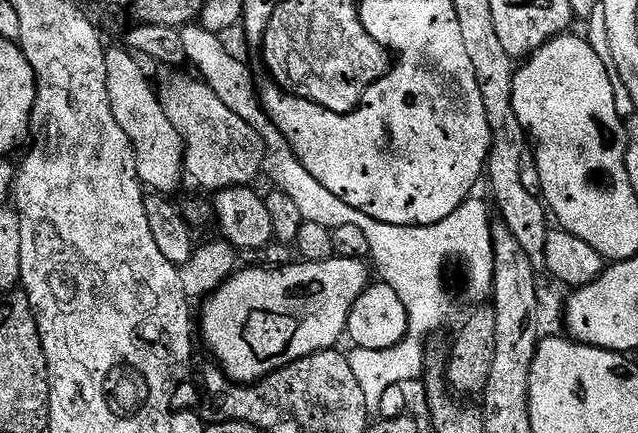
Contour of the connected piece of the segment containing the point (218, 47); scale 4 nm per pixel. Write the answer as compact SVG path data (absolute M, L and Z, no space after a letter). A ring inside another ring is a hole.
M190 24L188 26L180 27L180 31L184 43L184 51L190 63L197 65L196 73L199 75L202 82L206 82L209 87L215 92L215 96L219 96L219 100L223 100L223 104L227 104L227 108L231 108L231 112L235 112L235 116L239 116L239 120L247 120L247 124L251 124L251 128L255 128L255 132L259 132L259 140L263 140L263 148L265 149L265 165L263 167L264 173L269 174L269 178L273 181L272 185L283 191L287 196L291 196L291 200L295 200L295 204L299 207L299 212L303 212L303 216L307 222L311 224L323 224L328 228L328 230L334 230L339 228L343 224L355 224L355 228L362 230L364 234L367 235L367 244L369 245L369 258L371 259L372 265L375 267L377 265L377 270L379 273L380 281L386 282L391 288L395 288L395 296L399 296L399 300L403 300L403 308L407 308L407 320L409 321L409 327L407 332L403 336L403 340L399 340L399 344L395 344L391 348L383 348L382 350L359 350L356 348L350 349L348 351L347 357L349 363L351 364L351 372L355 372L355 380L359 380L359 388L363 388L363 396L367 400L367 408L371 412L376 412L379 408L379 400L383 400L383 392L387 392L387 388L392 386L405 386L410 384L422 377L427 369L427 361L425 362L425 345L429 342L429 337L432 334L437 334L445 326L445 321L449 318L449 313L453 310L453 302L449 299L449 290L445 287L445 265L448 262L453 262L458 258L461 261L461 266L465 269L465 290L473 298L481 298L477 300L485 300L492 295L493 292L493 228L491 225L491 217L489 218L489 206L488 201L480 202L477 196L471 196L464 202L459 208L455 208L455 212L451 212L451 216L447 216L447 220L439 220L435 224L430 226L396 226L395 224L383 224L379 220L375 220L371 216L367 216L367 212L359 212L359 208L351 208L351 204L343 204L343 200L339 200L339 196L335 196L335 192L327 192L327 188L323 188L323 184L319 184L319 180L315 180L315 176L311 176L311 172L307 170L304 164L301 163L300 158L298 158L296 152L289 146L288 140L283 136L283 132L279 132L279 128L275 128L275 124L269 118L269 113L265 111L265 105L261 102L261 94L259 89L257 90L257 82L253 79L253 74L249 71L249 66L245 62L240 62L231 51L225 47L225 38L219 34L212 34L207 28L203 28L199 24Z

